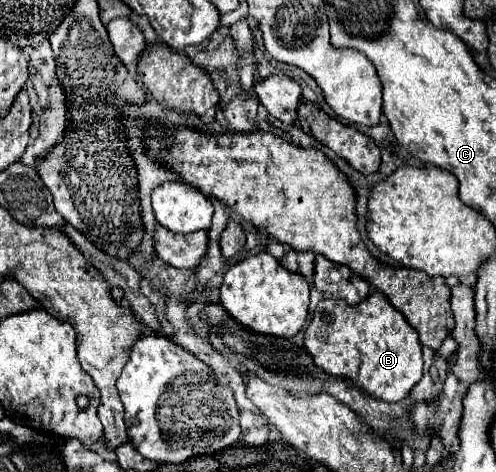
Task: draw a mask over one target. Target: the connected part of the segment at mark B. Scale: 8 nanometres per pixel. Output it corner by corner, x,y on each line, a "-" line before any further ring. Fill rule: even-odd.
380,291
370,293
354,307
342,299
322,299
306,327
304,349
324,373
340,377
364,395
386,403
402,401
422,379
422,345
418,333

